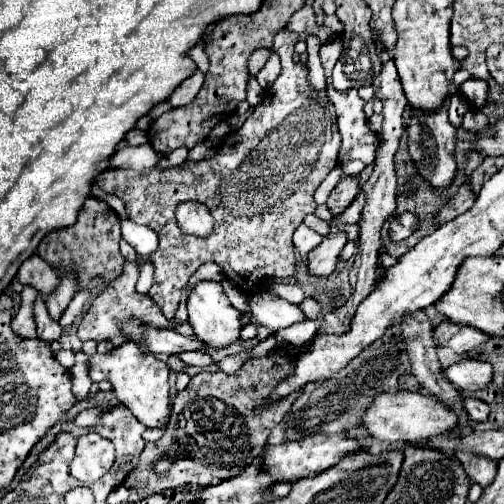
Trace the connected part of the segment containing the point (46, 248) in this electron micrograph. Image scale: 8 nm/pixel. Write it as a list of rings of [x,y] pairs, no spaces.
[[[90,198],[88,204],[84,204],[84,208],[80,210],[78,222],[74,226],[56,230],[40,242],[38,256],[44,258],[58,274],[64,274],[70,270],[80,274],[78,276],[80,290],[88,290],[92,278],[96,278],[96,276],[100,276],[104,282],[112,282],[122,274],[122,266],[126,260],[118,248],[120,240],[122,240],[120,220],[118,220],[116,212],[106,202],[102,202],[98,198]]]

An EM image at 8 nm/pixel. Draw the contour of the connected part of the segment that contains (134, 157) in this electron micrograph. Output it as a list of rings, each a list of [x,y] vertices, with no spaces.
[[[126,146],[120,150],[122,158],[112,160],[112,168],[132,168],[132,170],[150,170],[160,160],[158,154],[154,154],[152,146]]]

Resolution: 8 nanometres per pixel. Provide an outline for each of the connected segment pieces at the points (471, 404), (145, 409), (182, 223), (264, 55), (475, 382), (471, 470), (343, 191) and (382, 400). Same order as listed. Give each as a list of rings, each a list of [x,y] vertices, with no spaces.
[[[464,398],[464,410],[468,412],[472,422],[486,422],[490,414],[490,406],[476,398]]]
[[[124,342],[114,348],[110,354],[94,354],[88,356],[88,374],[92,382],[110,380],[118,400],[148,428],[162,428],[168,424],[170,416],[170,368],[166,362],[154,358],[154,354],[144,352],[136,342]]]
[[[196,202],[180,204],[176,210],[176,218],[178,218],[178,226],[186,234],[194,234],[194,236],[208,236],[214,226],[212,216],[208,214],[208,208]]]
[[[260,48],[260,50],[254,50],[252,52],[252,56],[250,56],[250,60],[248,60],[248,68],[250,68],[250,76],[258,76],[258,72],[264,68],[264,64],[266,64],[266,60],[270,58],[270,52],[268,52],[268,48],[264,50],[264,48]]]
[[[466,358],[448,370],[444,370],[444,376],[460,390],[464,392],[476,392],[484,390],[492,382],[494,368],[488,362],[476,360],[476,358]]]
[[[458,452],[456,458],[462,462],[468,478],[474,484],[480,484],[482,488],[486,488],[494,480],[494,476],[496,476],[496,462],[480,458],[480,456],[474,456],[474,454],[464,454],[464,452]]]
[[[344,176],[344,178],[336,184],[336,188],[330,192],[326,206],[330,208],[330,212],[332,212],[334,216],[342,214],[342,212],[356,200],[356,196],[360,194],[358,182],[360,182],[360,176]]]
[[[396,392],[396,394],[378,394],[374,404],[364,414],[364,426],[366,430],[386,442],[420,442],[428,440],[438,434],[446,434],[454,430],[458,424],[458,414],[448,408],[444,402],[438,402],[436,398],[418,394],[418,392]]]

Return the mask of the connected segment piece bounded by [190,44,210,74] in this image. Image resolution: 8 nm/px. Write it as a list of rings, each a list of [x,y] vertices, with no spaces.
[[[202,44],[194,46],[194,48],[190,50],[190,56],[192,56],[192,60],[198,64],[198,70],[200,70],[202,74],[206,74],[206,72],[208,72],[208,66],[210,66],[210,60],[208,60],[208,54],[204,52]]]

